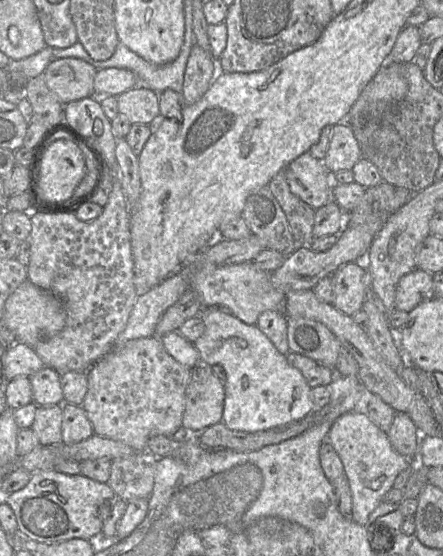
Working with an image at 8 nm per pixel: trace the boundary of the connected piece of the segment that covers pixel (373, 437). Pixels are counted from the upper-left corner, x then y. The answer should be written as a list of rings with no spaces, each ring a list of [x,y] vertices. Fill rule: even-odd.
[[[348,412],[338,417],[329,430],[327,441],[341,459],[349,482],[352,494],[351,518],[359,525],[366,526],[371,513],[393,488],[396,477],[410,465],[410,459],[397,453],[387,433],[362,413]]]

